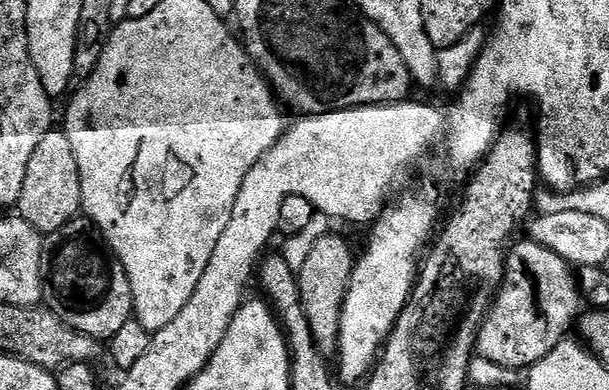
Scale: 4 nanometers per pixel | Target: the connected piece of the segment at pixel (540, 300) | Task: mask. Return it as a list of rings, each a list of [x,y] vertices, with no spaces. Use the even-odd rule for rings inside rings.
[[[526,242],[520,248],[512,247],[508,251],[507,265],[503,271],[503,284],[495,295],[495,301],[491,303],[491,309],[487,311],[487,317],[479,331],[479,337],[475,343],[475,351],[478,359],[488,360],[499,368],[520,368],[526,370],[533,367],[553,346],[557,346],[572,331],[573,321],[581,314],[581,293],[579,281],[573,275],[572,265],[567,263],[553,250],[534,242]]]

